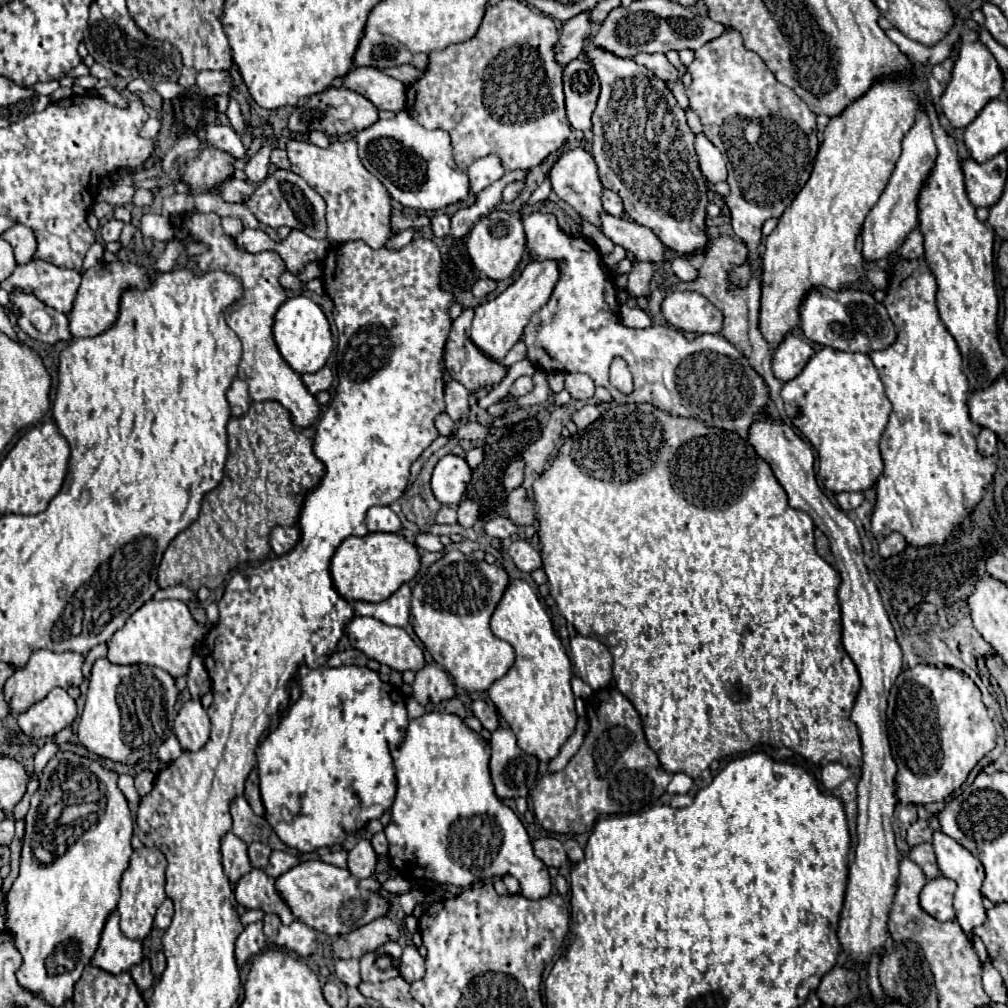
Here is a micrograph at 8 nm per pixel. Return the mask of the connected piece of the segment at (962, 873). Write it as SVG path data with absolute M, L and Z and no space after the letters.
M934 832L934 850L936 850L936 858L938 858L938 866L940 872L954 880L958 884L958 890L954 894L954 910L956 910L956 920L962 926L964 934L972 940L974 938L974 928L982 926L986 922L986 910L982 906L982 882L984 882L984 866L980 864L980 860L976 856L972 856L964 846L960 846L956 840L952 840L950 836L942 834L942 832Z

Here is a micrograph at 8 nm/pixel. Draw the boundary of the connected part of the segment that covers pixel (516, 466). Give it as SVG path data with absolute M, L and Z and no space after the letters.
M514 460L514 462L506 468L506 474L504 474L504 480L502 480L506 492L518 488L518 486L522 484L522 476L524 476L524 462L522 462L522 460Z

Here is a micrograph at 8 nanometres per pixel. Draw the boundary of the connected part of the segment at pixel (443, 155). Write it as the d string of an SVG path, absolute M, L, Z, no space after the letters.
M398 112L394 118L378 120L356 134L358 154L364 168L374 174L388 190L392 200L414 210L444 210L450 204L464 202L470 194L470 180L460 170L452 156L452 142L446 130L426 130L416 124L408 112Z

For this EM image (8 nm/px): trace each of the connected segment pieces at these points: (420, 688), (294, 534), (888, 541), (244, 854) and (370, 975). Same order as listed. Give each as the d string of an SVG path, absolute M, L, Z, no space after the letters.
M426 664L422 670L416 672L412 690L414 690L414 698L422 706L428 704L428 700L434 700L434 702L450 700L456 694L450 676L436 664Z
M276 526L268 538L270 548L276 556L282 556L290 552L296 546L296 540L300 538L300 530L296 526Z
M892 532L892 534L888 534L888 536L880 542L880 554L882 554L884 558L894 556L894 554L902 552L904 548L906 548L906 540L904 540L904 536L902 536L900 532Z
M228 832L222 838L222 856L224 856L224 874L232 884L236 884L244 874L252 870L248 858L248 846L232 832Z
M388 942L374 952L368 952L360 958L360 974L364 982L384 982L396 978L400 966L402 948L398 942Z

